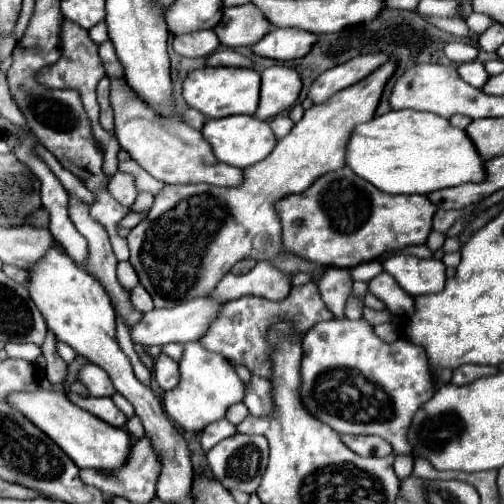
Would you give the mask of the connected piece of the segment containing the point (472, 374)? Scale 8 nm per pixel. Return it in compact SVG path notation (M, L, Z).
M464 364L460 368L454 370L454 376L452 376L452 384L456 386L464 386L464 384L470 384L478 378L484 378L484 376L492 376L496 374L498 368L496 366L476 366L476 364Z

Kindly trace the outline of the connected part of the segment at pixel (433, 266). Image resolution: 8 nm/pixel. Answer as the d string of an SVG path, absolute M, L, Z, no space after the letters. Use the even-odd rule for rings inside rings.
M392 256L382 262L384 270L390 272L396 282L410 294L410 296L422 296L422 294L434 294L444 288L444 264L428 258L420 260L416 256Z

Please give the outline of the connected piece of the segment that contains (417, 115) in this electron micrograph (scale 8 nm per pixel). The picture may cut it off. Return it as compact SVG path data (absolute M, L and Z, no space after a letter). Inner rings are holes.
M390 110L354 128L346 164L386 194L430 194L434 190L484 180L484 158L468 134L432 112Z

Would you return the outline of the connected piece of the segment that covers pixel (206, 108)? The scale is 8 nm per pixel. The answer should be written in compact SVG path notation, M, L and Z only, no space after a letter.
M200 68L184 80L184 100L206 118L226 118L234 114L254 114L260 92L260 74L254 68Z

